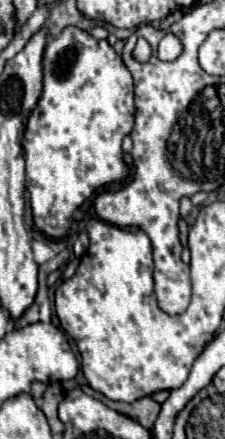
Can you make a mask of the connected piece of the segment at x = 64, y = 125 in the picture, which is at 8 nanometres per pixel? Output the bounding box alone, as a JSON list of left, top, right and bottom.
[23,27,135,239]

